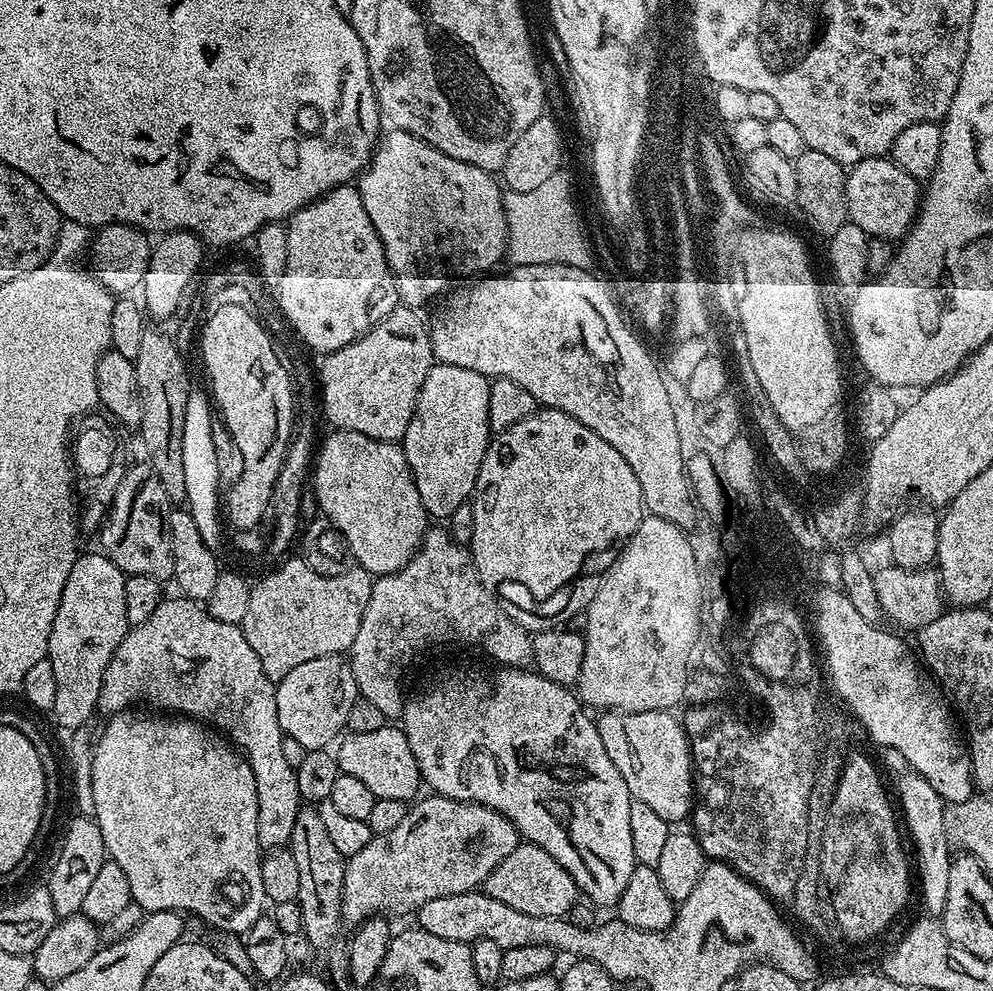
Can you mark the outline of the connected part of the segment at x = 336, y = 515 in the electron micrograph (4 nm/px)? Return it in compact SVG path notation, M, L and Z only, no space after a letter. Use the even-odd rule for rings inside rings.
M329 431L324 445L319 445L318 455L314 460L314 480L316 476L316 500L327 519L338 526L340 533L352 551L353 561L359 567L371 572L373 577L389 576L410 562L412 555L420 549L424 533L430 527L430 517L418 498L418 486L412 477L406 454L399 443L391 440L375 440L366 434Z

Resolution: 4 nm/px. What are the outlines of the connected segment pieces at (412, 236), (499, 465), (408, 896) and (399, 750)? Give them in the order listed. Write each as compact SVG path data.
M397 128L381 135L368 167L358 177L362 206L378 230L386 262L396 277L398 294L407 307L420 308L427 300L443 297L453 287L452 280L463 281L488 274L508 250L508 223L504 213L504 192L497 177L478 166L458 162L442 154L425 140Z
M541 407L526 418L514 422L514 426L510 426L504 432L495 433L489 439L488 449L482 458L482 466L478 470L478 478L470 497L470 503L474 514L470 551L474 566L478 570L478 578L486 586L486 590L495 595L501 605L511 609L510 615L514 618L514 622L518 622L532 634L545 632L547 628L567 625L569 623L567 620L574 619L576 615L577 619L587 609L596 593L595 587L579 588L576 584L568 583L583 570L588 556L602 551L603 548L610 547L615 540L627 541L628 537L634 534L634 530L638 530L638 526L646 515L642 486L638 486L638 478L634 478L634 470L628 465L626 458L622 458L622 454L618 454L618 450L614 450L614 446L610 446L610 442L606 442L606 438L598 438L598 434L594 434L594 430L590 430L590 426L582 426L582 422L578 422L578 418L557 408L545 407Z
M428 794L428 797L425 800L417 799L415 803L411 805L408 809L408 813L406 814L406 818L402 818L402 823L395 828L395 830L390 830L386 834L382 834L381 836L373 836L370 842L366 842L366 846L363 850L358 850L358 854L354 854L353 856L347 857L346 863L344 865L344 881L342 882L342 902L340 903L340 919L343 921L345 925L352 924L351 926L359 926L364 923L366 920L370 920L376 917L379 917L381 914L388 914L384 912L393 912L396 916L404 916L409 912L409 914L415 914L420 911L422 906L426 906L426 902L434 902L434 898L446 898L447 896L453 896L454 894L462 894L463 892L471 892L473 890L479 889L481 885L484 883L484 879L486 879L490 873L494 870L494 866L498 866L498 862L502 862L502 858L506 858L506 854L510 854L516 849L516 845L521 843L522 837L519 832L517 832L516 827L513 826L512 823L508 821L502 814L498 814L494 810L490 810L486 806L482 806L481 804L467 804L466 802L462 802L461 800L451 800L450 798L446 798L445 796L438 796L435 794Z
M385 726L371 734L348 732L339 744L340 749L335 749L334 755L341 772L350 774L350 778L361 780L376 795L376 799L398 798L408 802L417 795L415 792L422 788L418 762L414 762L414 754L410 754L410 742L406 742L399 727Z

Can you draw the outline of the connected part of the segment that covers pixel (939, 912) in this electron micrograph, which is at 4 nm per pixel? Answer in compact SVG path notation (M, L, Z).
M911 770L905 771L904 777L900 780L900 804L898 800L898 808L902 813L903 823L906 825L906 832L912 835L912 844L916 847L916 860L914 856L914 868L920 871L920 900L924 903L924 908L929 917L943 917L944 907L946 906L946 889L950 886L950 866L952 865L953 853L948 852L950 849L950 841L948 839L948 831L944 825L944 814L946 811L946 802L938 794L938 790L934 790L934 786L930 786L930 782L926 782L926 778L922 778L916 772Z

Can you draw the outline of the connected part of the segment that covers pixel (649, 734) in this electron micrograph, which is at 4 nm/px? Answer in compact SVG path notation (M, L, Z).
M671 711L609 712L596 720L596 729L610 754L610 762L618 766L626 790L633 800L646 802L669 824L676 826L679 820L687 821L694 807L694 765L690 737L683 723L672 717Z

